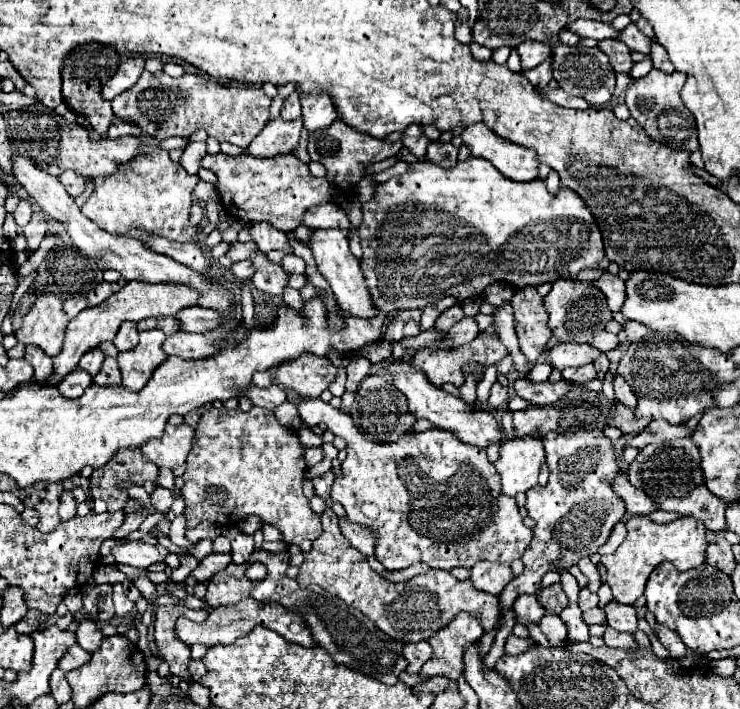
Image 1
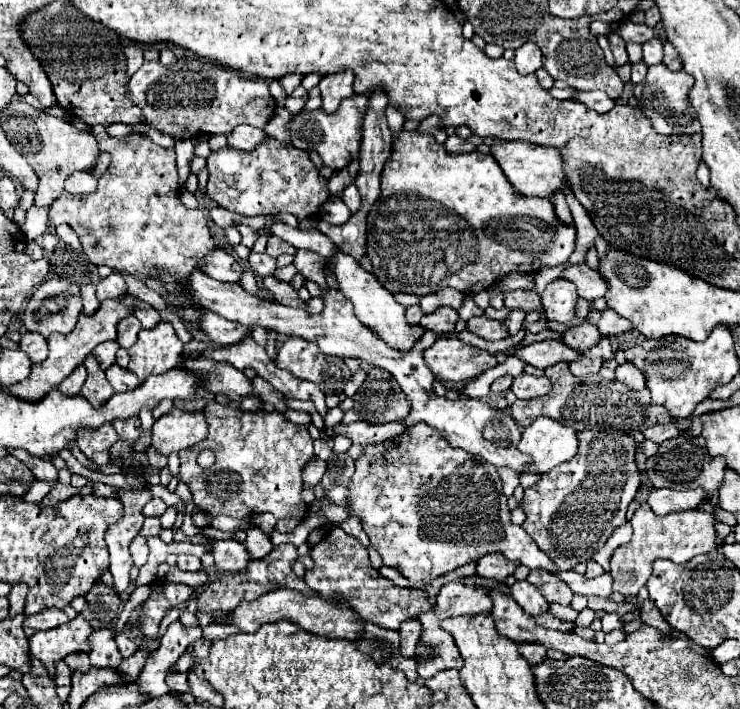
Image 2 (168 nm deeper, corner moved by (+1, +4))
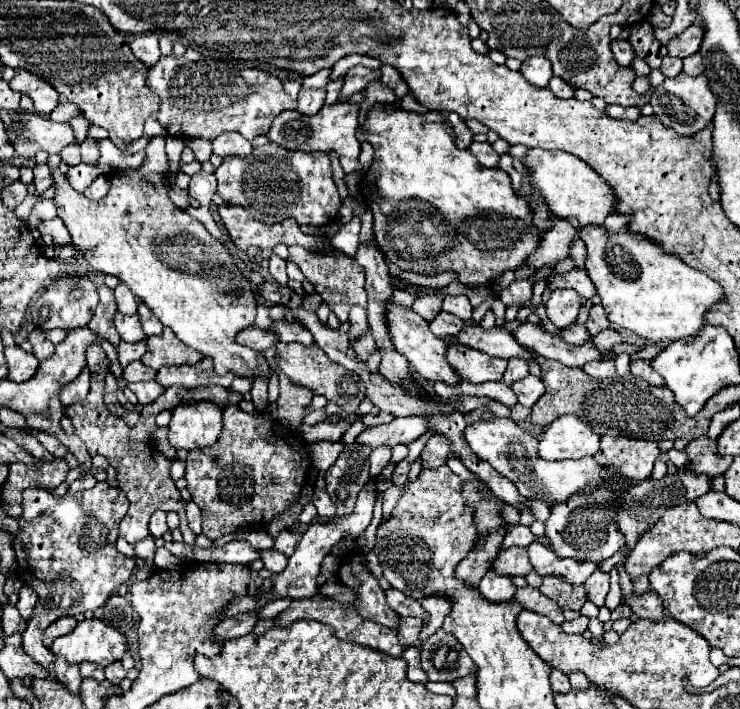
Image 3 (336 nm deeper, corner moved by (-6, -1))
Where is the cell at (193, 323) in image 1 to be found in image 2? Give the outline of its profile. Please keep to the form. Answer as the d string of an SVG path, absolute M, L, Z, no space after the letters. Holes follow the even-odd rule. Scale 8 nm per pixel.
M204 311L202 327L204 327L204 333L220 345L234 345L236 341L240 341L240 337L250 337L252 335L250 327L228 321L228 319L212 313L212 311Z

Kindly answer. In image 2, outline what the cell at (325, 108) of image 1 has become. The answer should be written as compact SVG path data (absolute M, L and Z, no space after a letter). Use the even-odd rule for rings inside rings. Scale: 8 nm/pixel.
M350 69L338 71L338 73L330 73L330 75L326 75L320 81L318 87L322 91L322 109L326 113L334 113L342 99L354 95L352 81L354 81L354 73Z

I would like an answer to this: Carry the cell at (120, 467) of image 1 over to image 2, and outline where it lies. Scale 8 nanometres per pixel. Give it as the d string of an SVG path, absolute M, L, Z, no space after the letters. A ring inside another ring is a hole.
M128 417L128 421L112 421L112 427L118 431L120 439L130 441L130 445L136 443L138 435L140 435L140 421L138 417Z

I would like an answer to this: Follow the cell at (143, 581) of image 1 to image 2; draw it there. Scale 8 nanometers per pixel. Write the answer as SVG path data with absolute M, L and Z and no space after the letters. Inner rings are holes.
M138 535L138 537L130 543L130 553L132 553L132 559L134 559L134 565L136 565L136 567L142 567L142 565L146 563L148 545L146 545L146 537L144 537L144 535Z

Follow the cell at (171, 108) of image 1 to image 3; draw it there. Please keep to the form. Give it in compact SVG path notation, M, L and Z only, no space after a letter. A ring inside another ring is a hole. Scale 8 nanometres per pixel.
M187 48L181 58L173 54L161 58L149 68L147 86L161 98L159 124L169 136L181 140L215 140L227 130L241 132L247 140L253 140L269 132L277 114L295 108L295 102L285 94L277 76L257 68L241 68L231 58L207 48Z

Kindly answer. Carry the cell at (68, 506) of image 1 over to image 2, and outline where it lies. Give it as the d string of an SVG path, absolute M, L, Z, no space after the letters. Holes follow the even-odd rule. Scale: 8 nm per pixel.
M8 449L8 451L10 451L10 455L14 455L16 459L20 459L24 465L28 465L28 469L32 469L32 473L34 473L36 479L46 479L46 481L50 481L52 485L56 483L58 471L56 471L56 467L54 467L50 461L40 459L40 457L32 457L30 453L24 453L22 449Z

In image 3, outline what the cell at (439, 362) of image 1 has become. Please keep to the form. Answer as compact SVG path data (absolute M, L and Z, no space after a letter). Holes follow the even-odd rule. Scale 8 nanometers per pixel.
M453 346L447 350L449 366L467 382L483 384L489 380L501 380L507 368L507 360L491 358L489 354L467 348L467 346Z

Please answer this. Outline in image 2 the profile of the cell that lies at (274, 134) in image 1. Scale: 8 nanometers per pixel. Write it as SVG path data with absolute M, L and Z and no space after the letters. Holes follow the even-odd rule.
M238 125L236 129L232 129L230 135L226 135L226 139L228 139L228 145L232 149L250 151L266 139L266 133L264 133L264 129L256 129L250 125Z

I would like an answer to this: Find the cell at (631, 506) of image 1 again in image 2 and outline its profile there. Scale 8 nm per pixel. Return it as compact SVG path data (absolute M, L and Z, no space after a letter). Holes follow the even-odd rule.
M652 489L648 497L648 505L656 515L668 515L672 511L694 511L706 501L708 497L704 497L704 489L692 489L692 491Z

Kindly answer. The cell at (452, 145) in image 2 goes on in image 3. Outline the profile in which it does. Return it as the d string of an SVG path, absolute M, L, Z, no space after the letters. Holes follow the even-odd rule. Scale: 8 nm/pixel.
M471 142L469 152L483 164L483 166L497 166L499 162L499 154L491 148L491 144L487 142Z

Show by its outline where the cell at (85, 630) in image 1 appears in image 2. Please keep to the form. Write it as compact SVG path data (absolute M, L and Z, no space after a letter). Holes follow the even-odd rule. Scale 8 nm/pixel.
M96 629L90 635L90 661L92 667L100 669L116 669L122 661L122 655L118 651L118 645L114 641L114 631L112 629Z

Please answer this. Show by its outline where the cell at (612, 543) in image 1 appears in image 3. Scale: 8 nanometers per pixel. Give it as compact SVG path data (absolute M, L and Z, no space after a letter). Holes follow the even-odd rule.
M613 566L613 570L609 574L611 574L611 590L609 590L607 598L605 598L605 604L607 604L607 608L615 610L621 604L621 590L619 590L619 572L617 572L617 566Z

